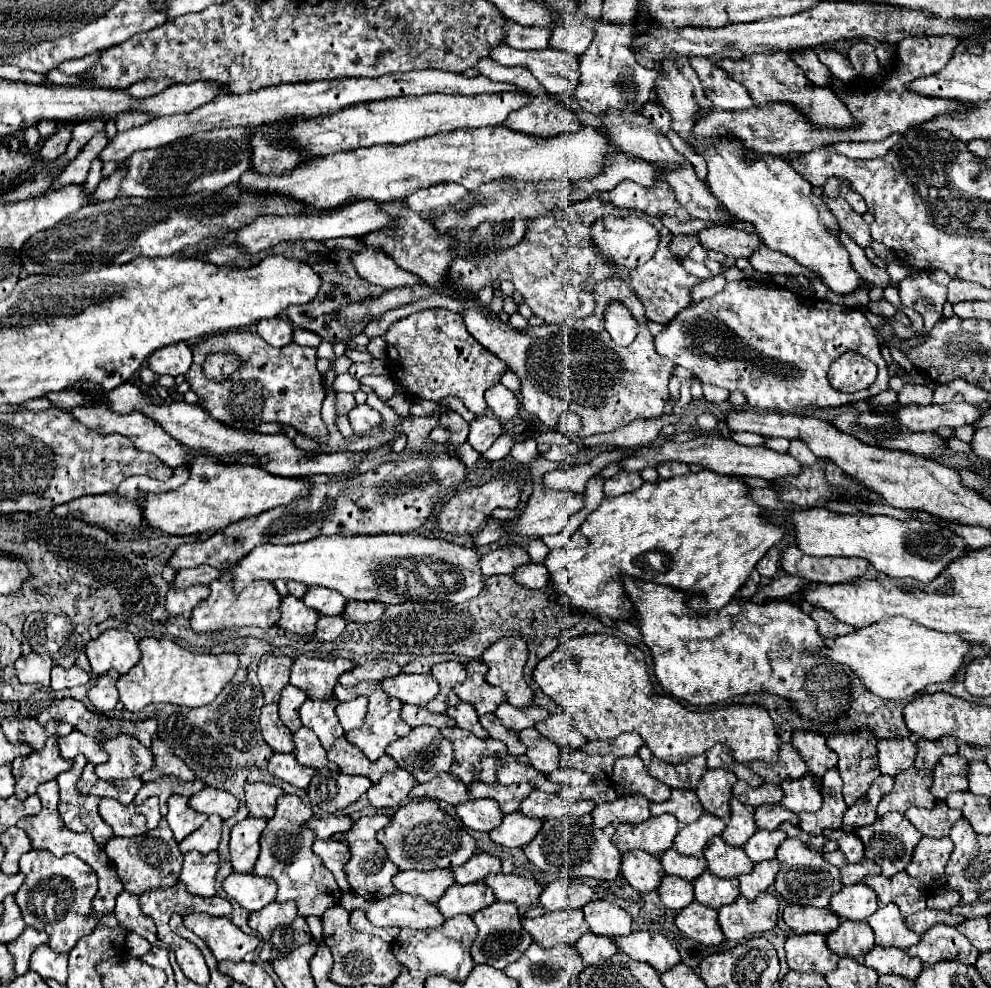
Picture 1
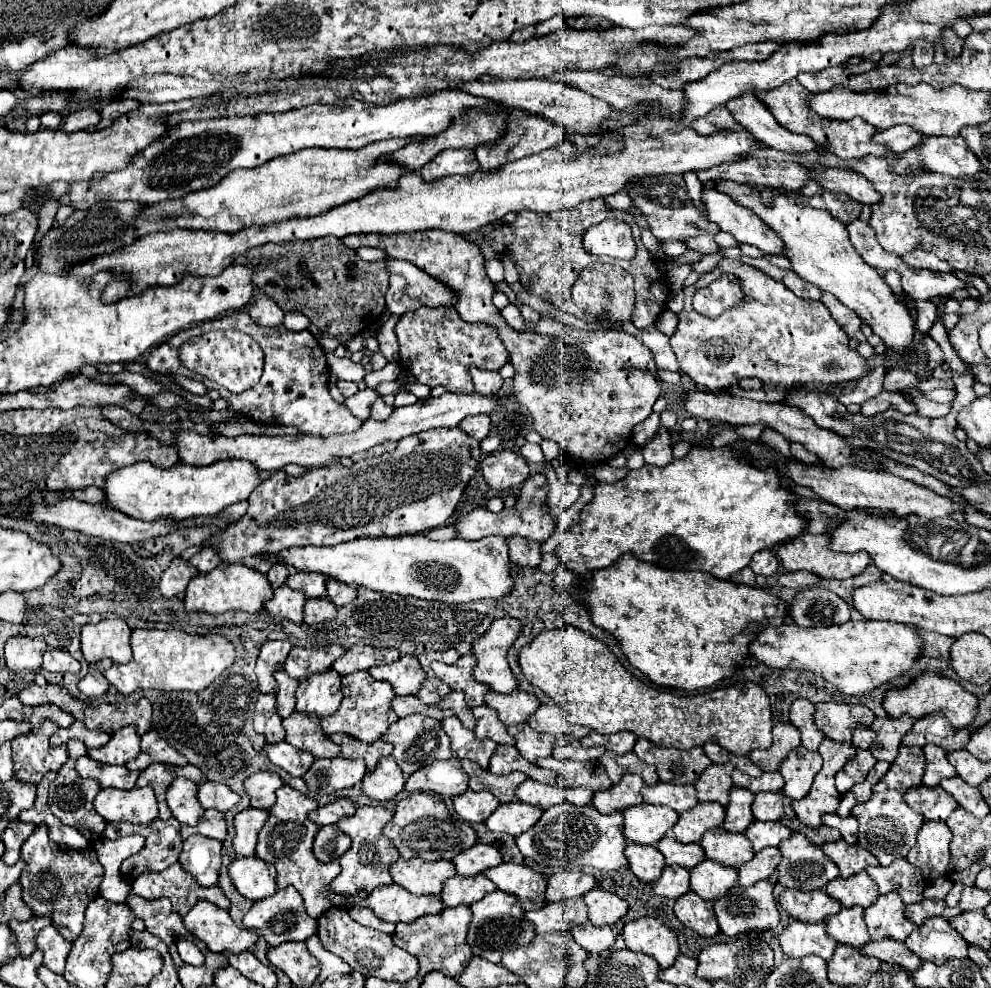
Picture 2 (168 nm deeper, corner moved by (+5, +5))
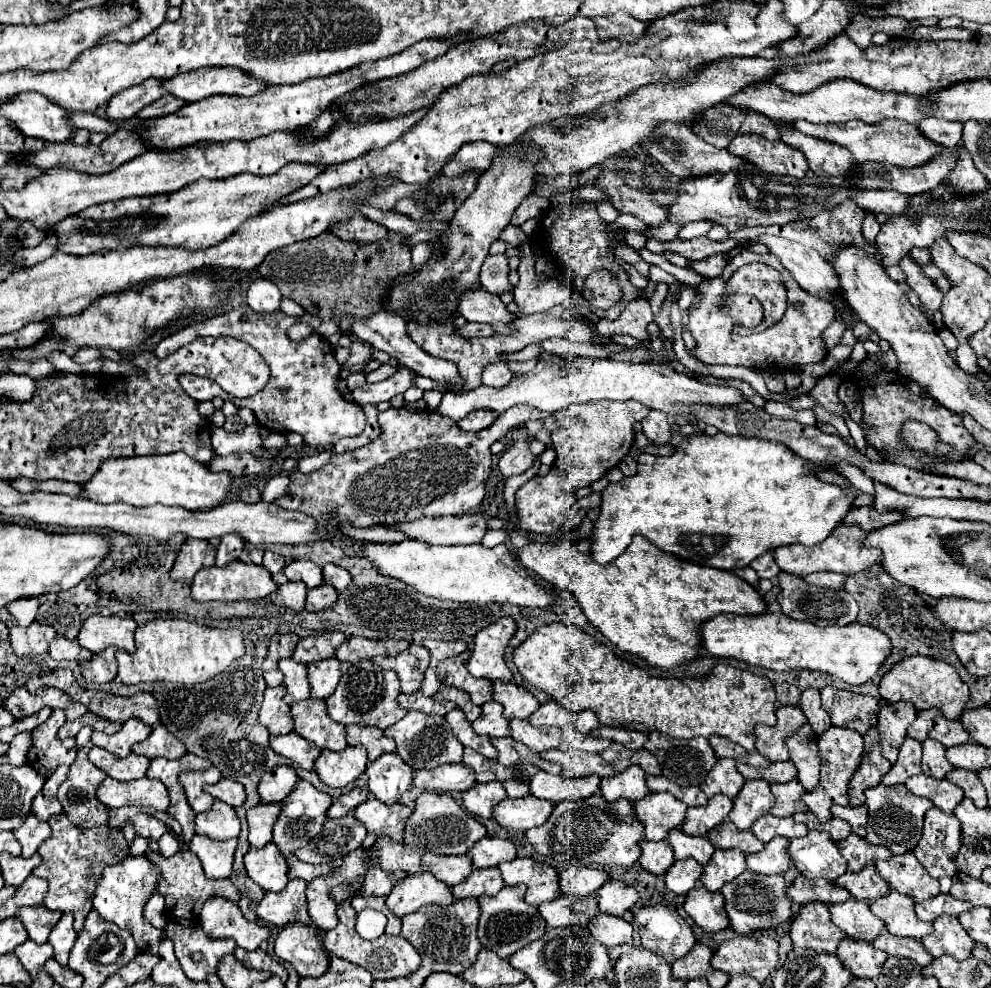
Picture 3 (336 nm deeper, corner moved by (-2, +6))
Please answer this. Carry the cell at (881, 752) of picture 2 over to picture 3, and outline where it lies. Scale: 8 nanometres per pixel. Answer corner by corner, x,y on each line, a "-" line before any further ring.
894,703
882,705
878,711
878,731
880,731
880,747
884,759
890,763
896,761
898,749
906,737
906,729
916,719
918,711
912,703

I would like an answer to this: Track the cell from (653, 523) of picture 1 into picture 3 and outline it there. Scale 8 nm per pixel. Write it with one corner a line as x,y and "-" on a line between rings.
704,433
692,435
678,443
676,453
670,457
642,453
638,457
636,475
624,477
618,483
608,483
602,491
600,515
590,535
590,555
598,565
610,565
630,545
634,535
642,535
658,549
684,561
734,571
782,545
822,543
852,507
852,497
838,485
814,477
812,471
816,467
828,469
830,465
832,463
810,463
776,441
724,433
716,433
714,437

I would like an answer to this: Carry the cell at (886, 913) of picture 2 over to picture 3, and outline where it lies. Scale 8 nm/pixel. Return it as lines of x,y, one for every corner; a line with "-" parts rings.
890,889
888,895
870,903
870,911
884,919
886,931
896,937
914,937
920,939
932,933
932,923
920,921
914,913
914,901
910,895
902,895
896,889

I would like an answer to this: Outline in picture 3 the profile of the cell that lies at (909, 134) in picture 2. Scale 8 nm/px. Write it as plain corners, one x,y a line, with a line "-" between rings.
924,119
920,125
920,133
928,135
934,143
940,143
942,147
954,147
956,139
962,137
962,125
958,121
948,121
948,119

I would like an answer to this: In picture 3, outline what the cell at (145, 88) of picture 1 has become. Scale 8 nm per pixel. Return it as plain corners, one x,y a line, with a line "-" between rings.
212,67
200,69
188,75
174,77
164,81
164,89
170,95
176,95
184,101
198,101
210,95
256,95
266,89
264,83
252,79
244,71
234,67

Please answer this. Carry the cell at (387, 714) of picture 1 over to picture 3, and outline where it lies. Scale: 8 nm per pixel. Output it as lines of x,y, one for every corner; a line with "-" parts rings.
362,661
358,665
352,665
350,671
340,679
340,685
336,687
334,695
326,701
326,705
330,717
342,725
352,725
352,723
372,725
384,731
394,723
398,723
408,713
396,701
398,695
400,695
400,683
396,673
384,671
376,667
372,661

